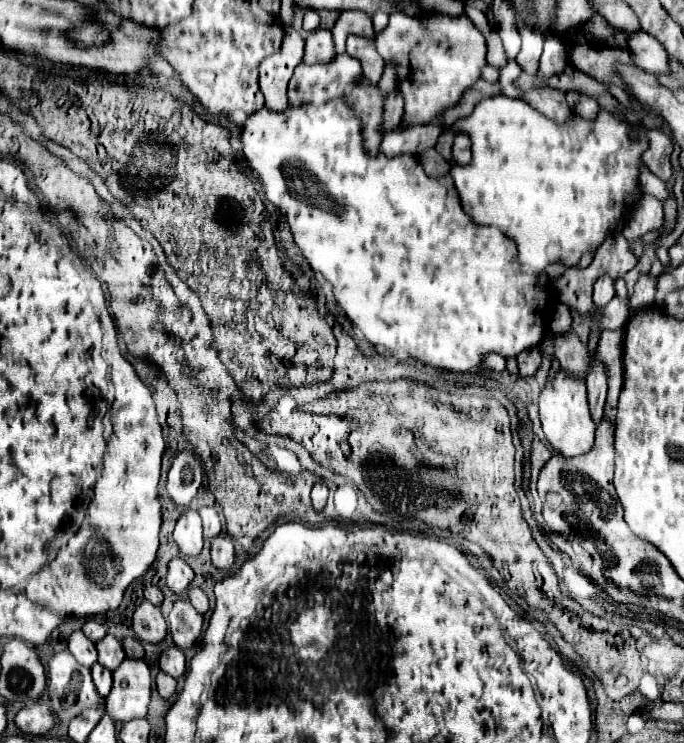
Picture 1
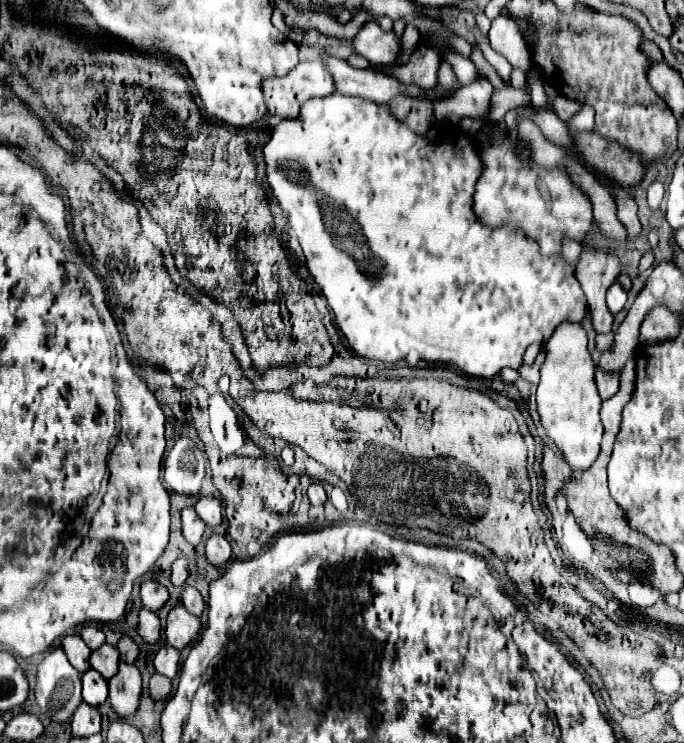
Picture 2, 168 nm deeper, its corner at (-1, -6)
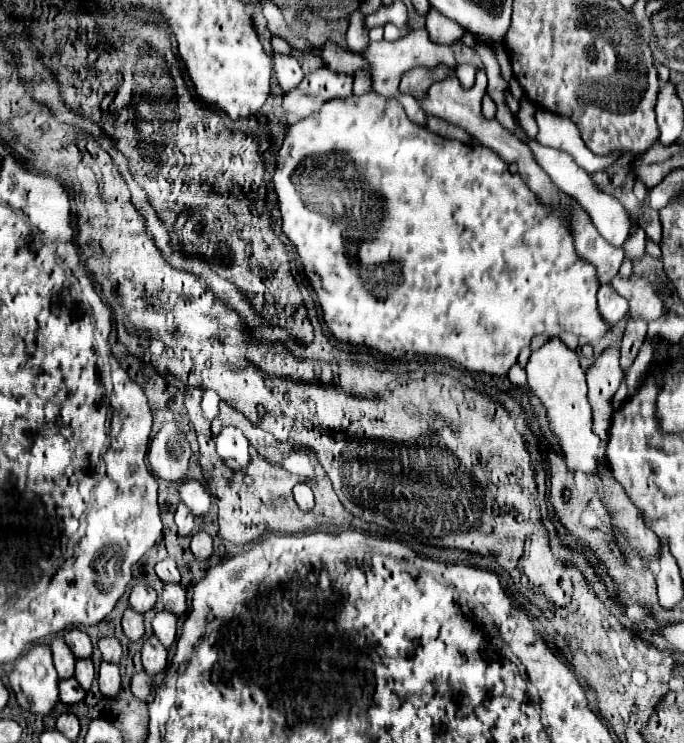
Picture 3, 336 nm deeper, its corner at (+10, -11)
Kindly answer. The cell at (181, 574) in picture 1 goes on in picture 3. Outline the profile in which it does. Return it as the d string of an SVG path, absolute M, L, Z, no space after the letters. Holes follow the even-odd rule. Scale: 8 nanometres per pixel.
M165 559L161 561L157 567L155 567L159 579L163 583L179 583L179 571L177 571L177 565L173 559Z

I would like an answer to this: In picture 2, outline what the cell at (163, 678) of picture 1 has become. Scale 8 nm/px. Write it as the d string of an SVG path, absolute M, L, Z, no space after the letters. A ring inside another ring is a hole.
M154 674L150 678L150 684L148 684L148 690L150 690L150 696L154 700L166 700L170 690L172 690L172 682L168 678L164 678L162 674Z

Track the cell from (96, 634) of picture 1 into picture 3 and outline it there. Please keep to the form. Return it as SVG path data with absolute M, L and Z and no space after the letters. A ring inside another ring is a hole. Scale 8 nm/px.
M69 629L65 635L63 635L65 643L69 645L69 649L73 651L75 657L91 657L93 653L93 645L91 645L91 637L81 631L81 629Z

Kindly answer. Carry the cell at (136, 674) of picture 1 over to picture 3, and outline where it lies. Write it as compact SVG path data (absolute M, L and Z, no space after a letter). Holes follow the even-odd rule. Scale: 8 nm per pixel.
M101 663L99 669L99 691L103 695L105 701L115 701L117 695L121 693L121 673L119 673L119 665L113 663Z

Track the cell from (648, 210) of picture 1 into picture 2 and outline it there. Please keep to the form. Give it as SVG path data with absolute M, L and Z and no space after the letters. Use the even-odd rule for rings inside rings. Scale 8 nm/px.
M652 182L648 186L648 204L650 204L650 208L660 208L662 198L664 198L664 186L660 182Z

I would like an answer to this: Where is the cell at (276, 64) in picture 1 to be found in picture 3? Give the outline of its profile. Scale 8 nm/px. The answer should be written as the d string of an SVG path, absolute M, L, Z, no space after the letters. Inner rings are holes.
M321 67L313 73L307 73L295 89L285 91L281 97L283 99L281 107L289 115L297 115L299 119L303 119L313 109L317 109L323 101L337 99L337 97L349 97L351 87L353 87L351 75Z

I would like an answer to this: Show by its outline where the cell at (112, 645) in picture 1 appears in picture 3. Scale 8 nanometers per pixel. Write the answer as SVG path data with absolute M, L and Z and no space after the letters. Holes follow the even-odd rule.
M77 659L77 663L75 663L75 679L79 681L79 685L83 689L89 689L93 677L95 677L93 661L91 659Z

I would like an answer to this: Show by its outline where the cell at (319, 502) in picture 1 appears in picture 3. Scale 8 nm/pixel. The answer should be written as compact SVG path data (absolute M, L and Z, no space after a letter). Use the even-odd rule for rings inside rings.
M299 483L299 485L295 485L295 489L293 489L293 497L295 497L295 501L297 501L297 505L299 505L301 511L309 511L309 509L313 509L313 491L311 491L311 487L309 487L307 483Z

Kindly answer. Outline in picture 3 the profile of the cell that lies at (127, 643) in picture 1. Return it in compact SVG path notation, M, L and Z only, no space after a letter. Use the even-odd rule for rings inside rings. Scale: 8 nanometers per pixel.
M105 637L99 641L99 649L107 663L119 663L121 659L121 645L115 637Z

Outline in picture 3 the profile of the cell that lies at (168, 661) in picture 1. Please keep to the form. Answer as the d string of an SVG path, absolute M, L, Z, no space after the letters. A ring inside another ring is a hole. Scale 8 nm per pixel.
M155 635L145 639L141 655L143 655L143 667L145 667L147 675L155 677L167 669L167 649L159 643L159 639Z

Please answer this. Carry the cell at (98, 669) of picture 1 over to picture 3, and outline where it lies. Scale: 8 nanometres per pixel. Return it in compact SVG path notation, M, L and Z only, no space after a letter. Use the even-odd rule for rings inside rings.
M65 679L59 683L59 699L65 705L75 705L85 699L85 691L81 691L81 685L77 679Z

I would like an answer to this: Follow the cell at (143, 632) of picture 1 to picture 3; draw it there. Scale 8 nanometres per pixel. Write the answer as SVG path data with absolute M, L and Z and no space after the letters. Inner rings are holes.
M131 607L125 611L121 625L123 625L125 635L127 635L131 641L137 641L137 639L141 639L141 637L145 635L145 627L143 627L143 615L135 613Z

